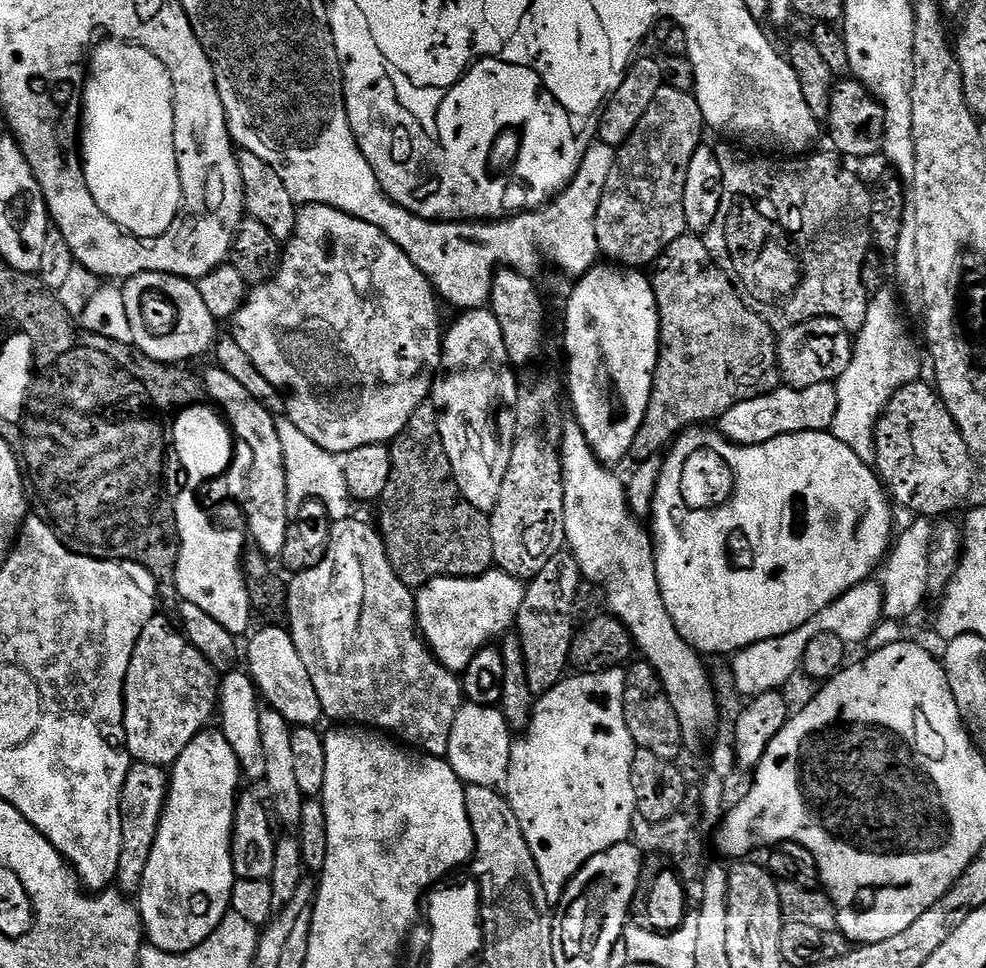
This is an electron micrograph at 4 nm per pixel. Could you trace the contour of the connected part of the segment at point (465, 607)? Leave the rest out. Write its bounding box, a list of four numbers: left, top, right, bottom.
[415,568,525,674]

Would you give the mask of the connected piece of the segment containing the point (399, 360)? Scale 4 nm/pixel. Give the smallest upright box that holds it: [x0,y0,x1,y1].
[230,204,442,454]

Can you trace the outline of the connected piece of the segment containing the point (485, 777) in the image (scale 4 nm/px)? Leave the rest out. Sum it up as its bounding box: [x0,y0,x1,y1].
[446,703,513,788]

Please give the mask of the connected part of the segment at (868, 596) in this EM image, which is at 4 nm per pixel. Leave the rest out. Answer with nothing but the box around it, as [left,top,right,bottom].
[731,582,884,698]

